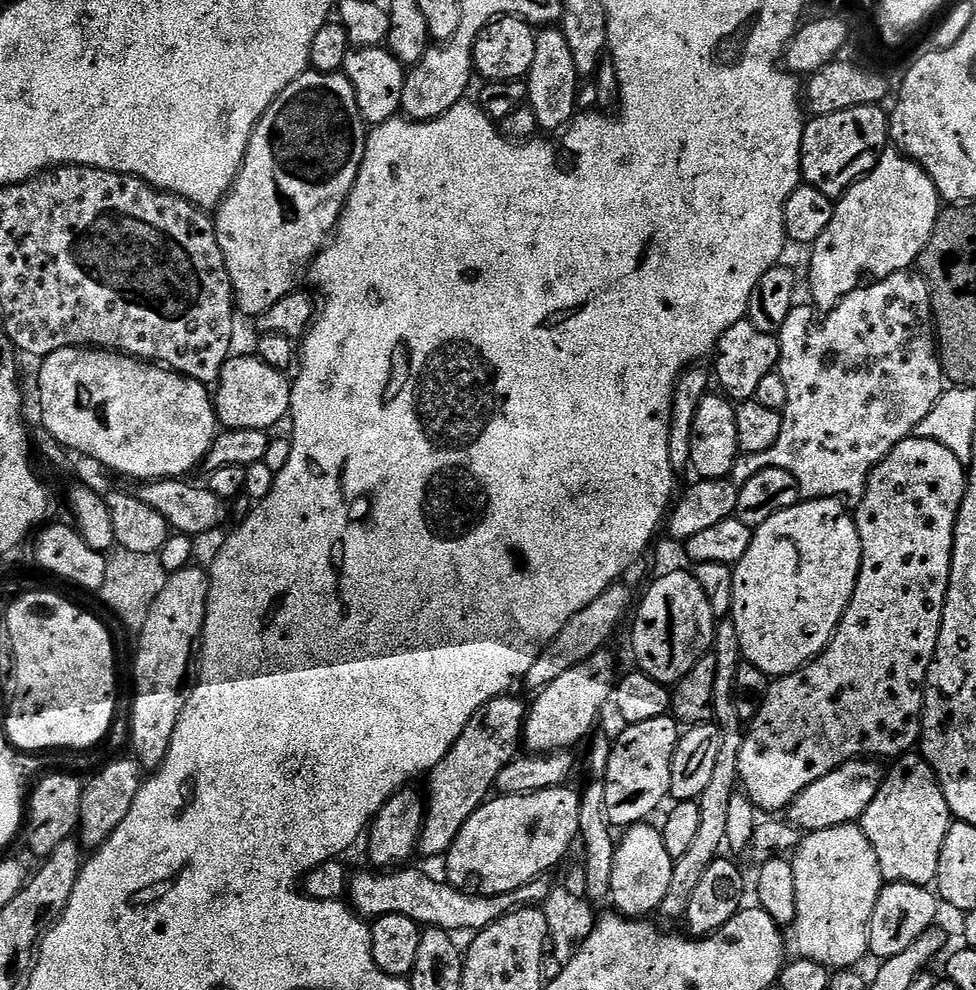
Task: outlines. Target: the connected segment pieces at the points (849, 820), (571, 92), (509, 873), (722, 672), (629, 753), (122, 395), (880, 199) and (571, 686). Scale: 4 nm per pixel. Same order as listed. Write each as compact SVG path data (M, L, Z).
M857 758L847 760L842 766L830 770L818 782L810 782L806 790L802 790L792 799L786 809L786 819L789 824L799 828L801 833L830 830L834 826L855 824L863 816L866 806L874 800L874 794L884 781L885 765L872 758Z
M548 26L535 35L534 62L526 77L526 100L536 119L537 129L544 131L545 128L548 131L545 133L556 134L575 117L572 115L576 112L576 67L570 46L566 46L566 38L559 27Z
M572 786L547 788L521 796L497 795L485 800L480 809L470 814L466 826L462 826L458 838L454 838L454 842L448 847L447 883L460 892L469 892L475 896L493 896L513 892L526 886L526 882L551 873L551 868L571 850L572 843L577 843L580 835L579 813L580 792L572 789Z
M724 618L717 623L716 634L712 642L710 654L716 659L716 673L714 674L714 706L712 715L714 722L720 731L720 745L718 746L718 759L714 761L714 774L707 784L706 790L702 790L699 798L698 810L698 830L695 833L694 842L672 865L670 874L670 887L666 889L666 898L662 898L658 912L668 920L679 921L683 917L686 906L690 902L690 894L694 894L694 889L698 887L698 882L702 882L702 874L706 874L706 866L721 855L720 847L725 847L726 841L726 806L730 798L738 790L738 750L742 750L745 729L738 710L736 709L736 671L742 663L740 654L740 643L735 626L731 619Z
M671 715L650 718L650 722L629 724L620 737L615 737L610 754L610 766L606 766L604 789L608 822L616 830L627 830L634 824L649 819L648 815L670 796L670 770L676 743L680 741L682 728Z
M90 347L63 348L54 354L43 357L41 364L44 364L40 368L40 416L44 419L41 420L43 428L48 430L57 439L57 442L67 449L97 459L98 462L104 464L109 473L116 476L117 474L129 476L132 482L184 478L189 475L187 472L194 471L196 467L199 469L203 465L205 456L212 449L212 443L216 441L218 421L213 397L205 385L190 379L189 376L182 376L170 368L165 368L155 362L141 360L135 356Z
M899 150L881 152L872 169L861 180L854 181L844 191L844 195L835 201L835 205L830 226L826 226L816 243L811 245L812 261L808 264L808 288L812 291L813 300L811 303L817 309L820 307L824 314L831 312L843 296L849 296L865 279L864 275L868 275L868 278L883 278L911 269L930 242L936 219L942 211L942 201L934 182L925 174L922 166L918 166Z
M608 650L594 653L586 658L586 662L578 662L574 670L566 670L566 674L554 678L550 686L535 693L533 700L536 701L528 704L528 714L524 717L523 747L532 754L573 749L574 744L593 731L591 728L595 726L604 703L613 699L617 679L616 660Z

